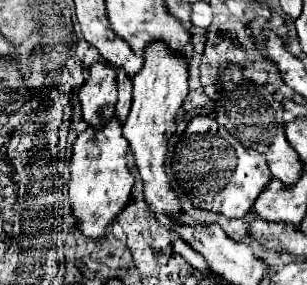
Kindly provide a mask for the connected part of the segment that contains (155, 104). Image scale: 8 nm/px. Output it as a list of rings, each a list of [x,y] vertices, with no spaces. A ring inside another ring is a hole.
[[[164,41],[150,43],[144,49],[144,67],[134,75],[132,109],[124,123],[124,137],[130,143],[130,151],[136,157],[136,167],[144,181],[144,197],[148,209],[166,217],[178,219],[180,203],[176,201],[170,181],[164,171],[166,143],[176,131],[176,113],[180,111],[188,95],[188,59],[184,53],[170,49]]]

